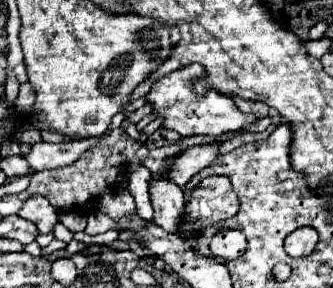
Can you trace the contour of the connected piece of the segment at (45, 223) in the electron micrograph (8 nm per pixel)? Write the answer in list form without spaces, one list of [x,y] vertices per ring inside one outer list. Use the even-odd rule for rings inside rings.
[[[44,196],[28,198],[24,208],[18,212],[18,216],[34,222],[40,234],[50,234],[58,224],[58,212],[48,204]]]

